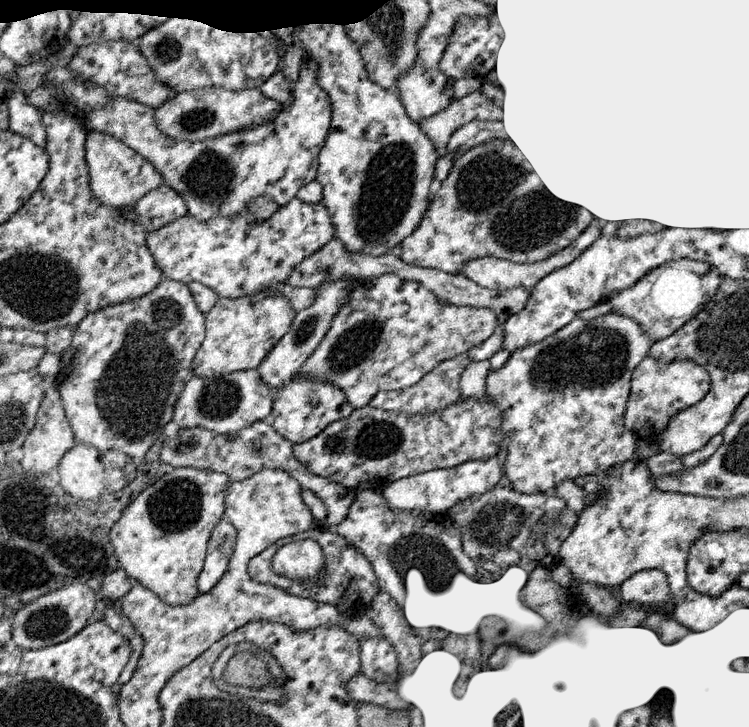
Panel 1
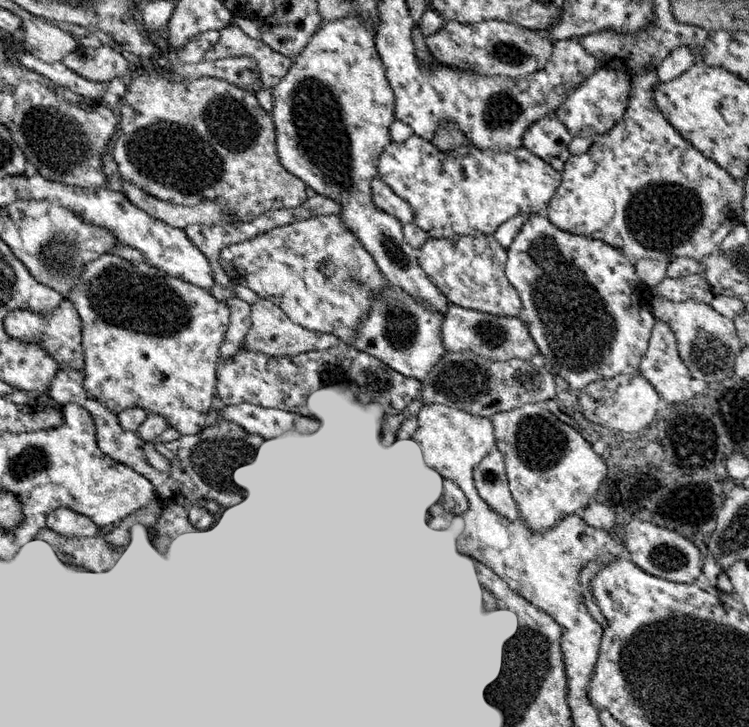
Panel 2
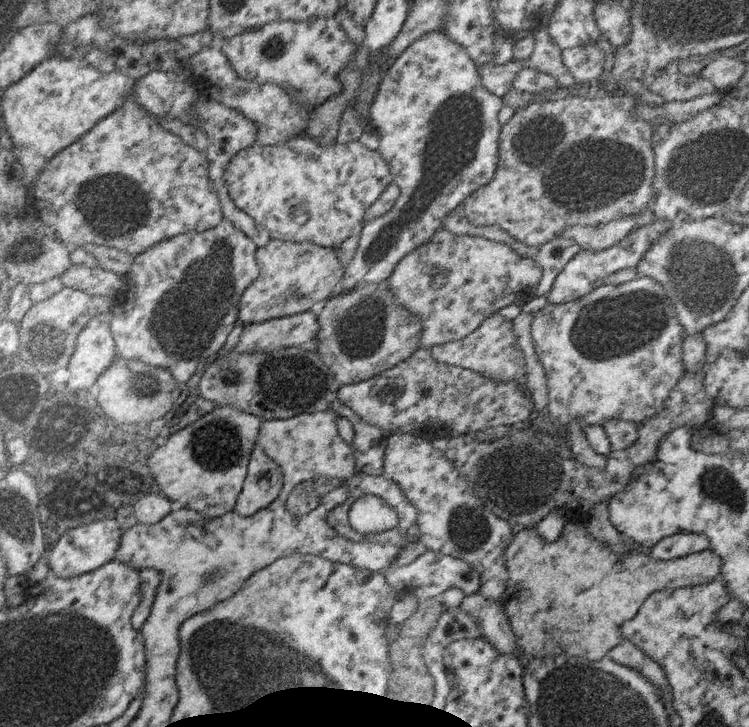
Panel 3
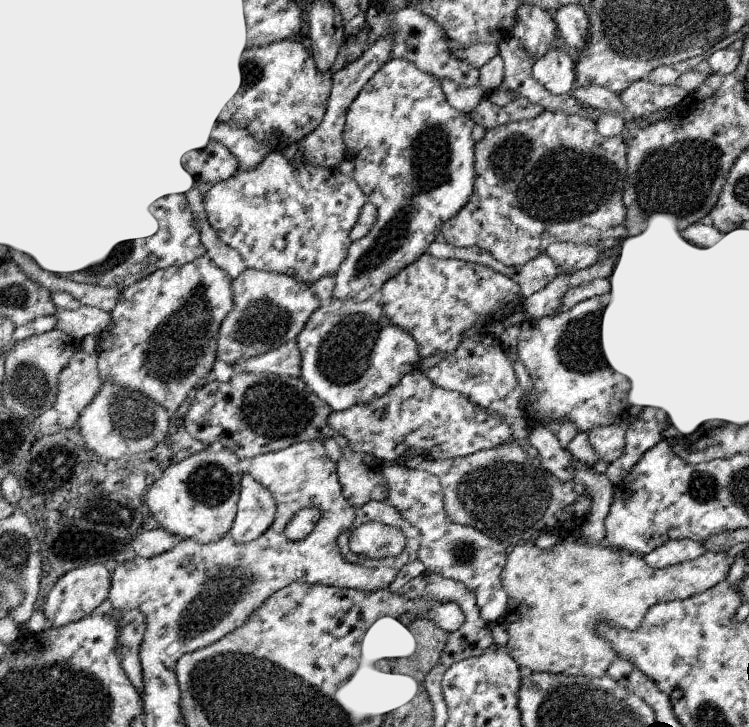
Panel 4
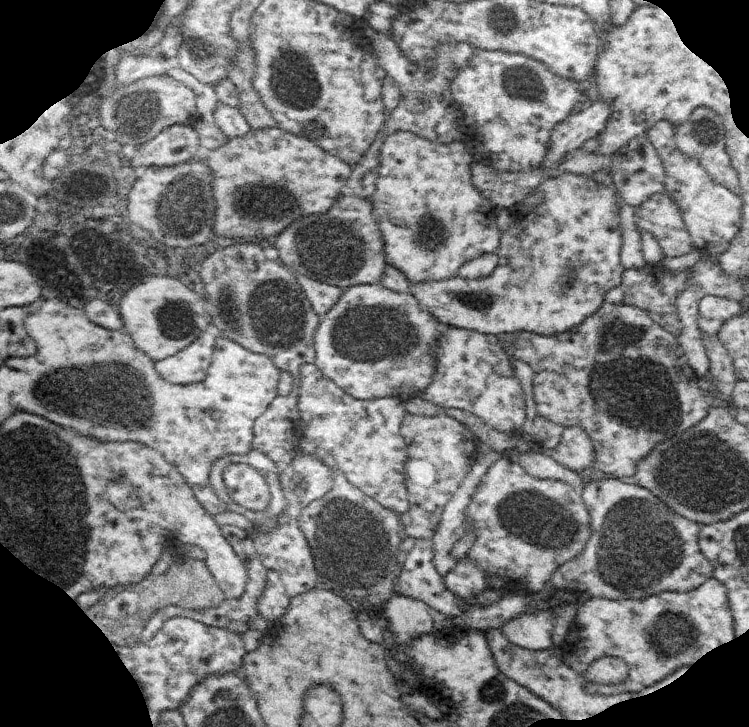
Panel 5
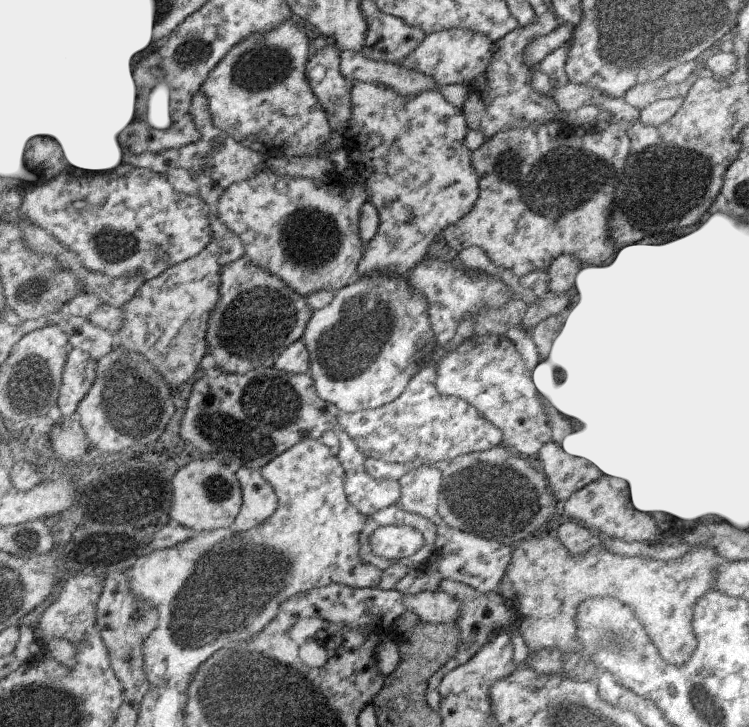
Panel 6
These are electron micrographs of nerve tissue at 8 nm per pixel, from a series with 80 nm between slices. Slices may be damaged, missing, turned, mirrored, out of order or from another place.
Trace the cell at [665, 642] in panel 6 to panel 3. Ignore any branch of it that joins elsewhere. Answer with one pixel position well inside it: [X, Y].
[569, 598]

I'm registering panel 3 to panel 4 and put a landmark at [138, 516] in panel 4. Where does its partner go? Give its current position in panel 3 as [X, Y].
[146, 478]

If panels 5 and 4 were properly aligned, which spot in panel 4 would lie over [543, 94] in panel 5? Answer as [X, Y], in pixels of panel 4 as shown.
[276, 62]

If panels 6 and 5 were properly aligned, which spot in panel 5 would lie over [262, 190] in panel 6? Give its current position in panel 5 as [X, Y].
[435, 166]

